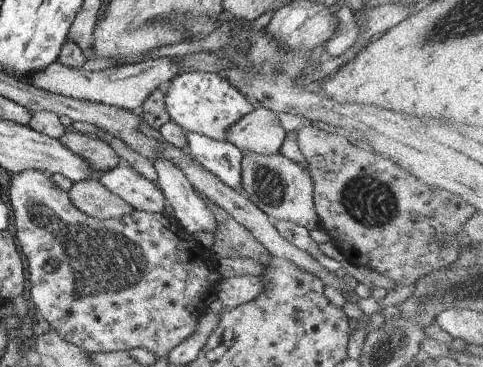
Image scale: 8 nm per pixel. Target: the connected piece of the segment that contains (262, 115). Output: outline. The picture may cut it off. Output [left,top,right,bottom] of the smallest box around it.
[226,106,286,153]

